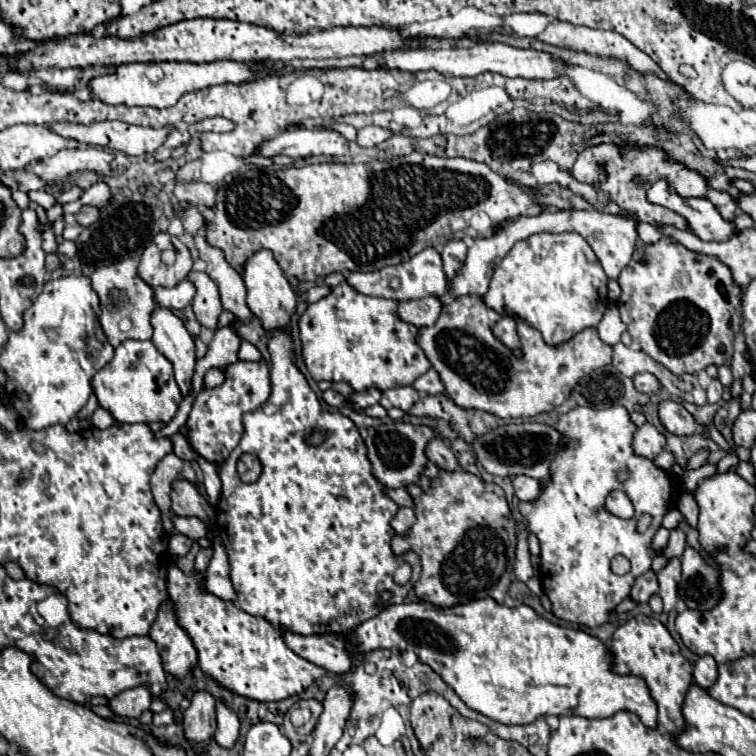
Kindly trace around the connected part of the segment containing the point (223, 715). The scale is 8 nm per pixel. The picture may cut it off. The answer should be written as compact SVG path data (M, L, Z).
M222 699L216 703L216 713L218 713L218 729L214 733L214 739L222 747L232 747L236 743L236 739L238 739L240 719Z

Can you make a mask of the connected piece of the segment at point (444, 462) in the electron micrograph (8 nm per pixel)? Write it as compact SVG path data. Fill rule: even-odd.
M434 437L430 439L428 447L426 447L426 457L430 463L434 463L436 467L440 469L446 469L446 471L456 471L460 469L458 461L456 461L456 455L452 453L450 445L442 439L442 437Z

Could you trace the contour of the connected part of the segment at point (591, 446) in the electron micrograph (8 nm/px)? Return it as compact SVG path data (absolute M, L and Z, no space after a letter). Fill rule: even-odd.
M612 405L608 409L590 409L590 407L576 407L568 411L566 415L560 415L560 421L556 423L556 429L572 441L570 447L566 447L562 453L558 453L552 461L552 481L544 485L540 497L530 503L520 503L522 517L528 521L530 531L538 537L540 541L540 581L542 587L552 601L552 615L570 623L578 623L584 627L598 627L608 621L610 611L628 597L630 587L634 579L650 569L654 551L648 547L654 533L662 525L662 517L668 511L670 499L676 495L678 487L674 485L674 479L670 473L654 467L652 461L638 457L632 451L632 433L634 433L634 423L628 417L628 411L620 405ZM628 469L630 477L626 483L616 481L616 471ZM620 489L628 495L628 499L634 505L636 515L632 519L620 519L612 515L604 501L610 491ZM648 513L652 515L652 523L644 533L638 533L636 525L638 519ZM616 555L624 555L630 559L632 569L626 575L616 575L610 569L610 561Z

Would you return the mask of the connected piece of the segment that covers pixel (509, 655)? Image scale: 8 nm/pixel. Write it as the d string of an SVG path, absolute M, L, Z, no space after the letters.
M492 597L474 599L454 607L436 607L434 603L424 601L388 605L376 617L354 627L350 643L356 653L370 653L374 649L414 651L418 659L430 665L470 709L504 725L526 725L546 713L592 719L610 717L616 711L626 709L638 713L644 725L656 727L656 705L640 677L612 673L610 655L602 641L580 629L554 625L528 605L508 609Z

